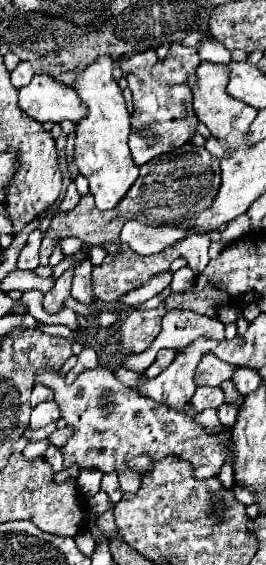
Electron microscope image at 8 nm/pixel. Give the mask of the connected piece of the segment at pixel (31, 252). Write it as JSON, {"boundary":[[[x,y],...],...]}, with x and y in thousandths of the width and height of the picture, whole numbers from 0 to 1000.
{"boundary":[[[147,405],[109,416],[109,423],[102,423],[102,430],[79,441],[71,458],[64,458],[68,476],[128,480],[147,473],[147,434],[154,434],[154,423],[162,423],[162,412]]]}

